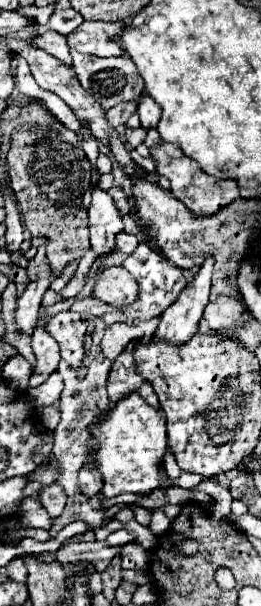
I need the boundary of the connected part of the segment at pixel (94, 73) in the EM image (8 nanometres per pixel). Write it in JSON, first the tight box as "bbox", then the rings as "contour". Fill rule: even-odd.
{"bbox":[72,51,144,109],"contour":[[[72,51],[72,59],[74,59],[72,67],[74,67],[74,71],[80,79],[80,85],[100,103],[102,109],[110,109],[110,107],[120,105],[124,101],[138,99],[144,93],[142,77],[138,77],[138,71],[134,69],[134,63],[126,55],[98,59],[94,55],[82,55],[82,53]]]}

